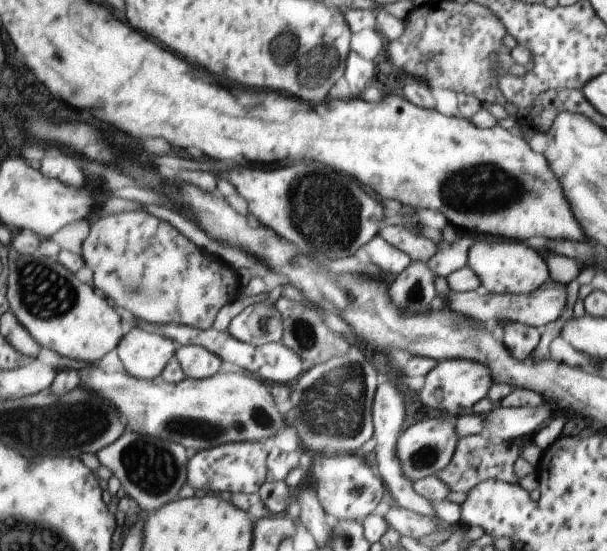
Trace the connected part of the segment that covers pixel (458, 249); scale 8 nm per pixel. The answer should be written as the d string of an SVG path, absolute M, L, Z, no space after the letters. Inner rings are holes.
M463 233L455 243L439 242L437 244L437 253L426 261L427 265L439 277L447 277L453 271L467 266L468 251L475 242L477 241Z

